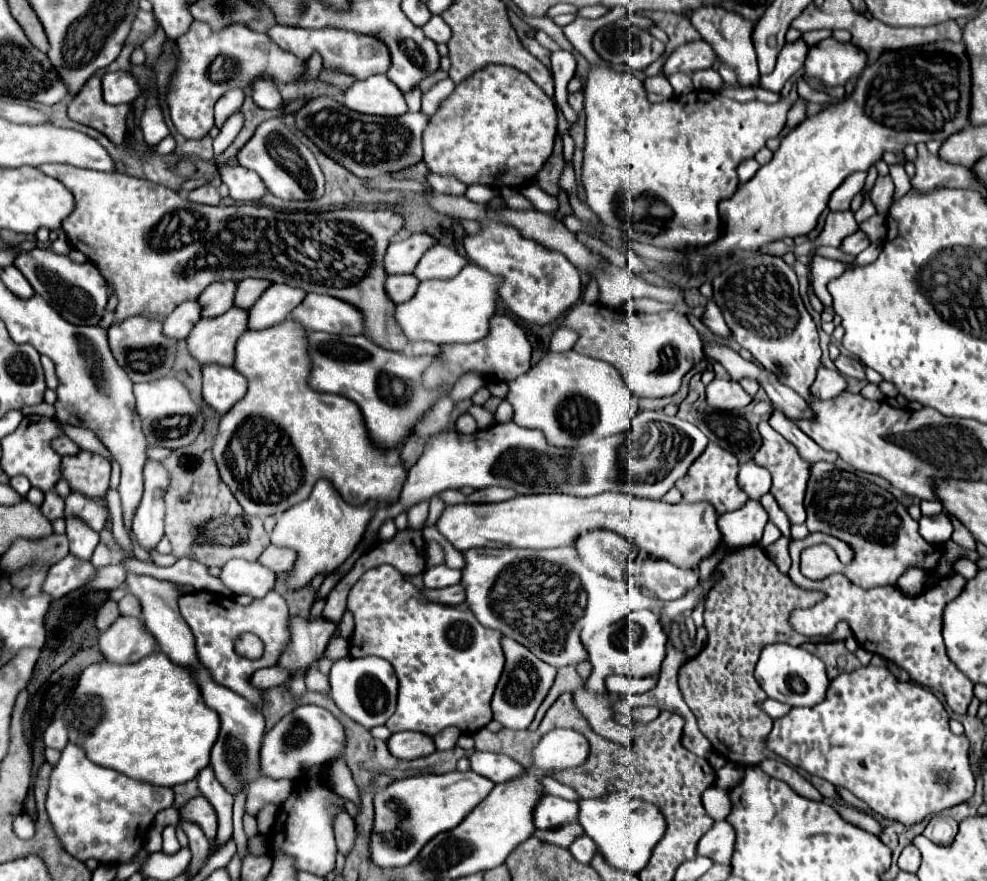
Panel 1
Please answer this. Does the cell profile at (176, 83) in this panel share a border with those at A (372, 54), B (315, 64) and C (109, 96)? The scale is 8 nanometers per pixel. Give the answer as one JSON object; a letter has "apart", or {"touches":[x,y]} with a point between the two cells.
{"A":{"touches":[284,49]},"B":{"touches":[303,73]},"C":"apart"}

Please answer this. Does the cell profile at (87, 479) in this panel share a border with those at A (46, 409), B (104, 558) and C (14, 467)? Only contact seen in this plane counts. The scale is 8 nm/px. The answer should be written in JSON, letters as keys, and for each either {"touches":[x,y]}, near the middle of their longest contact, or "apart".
{"A":"apart","B":"apart","C":{"touches":[59,467]}}

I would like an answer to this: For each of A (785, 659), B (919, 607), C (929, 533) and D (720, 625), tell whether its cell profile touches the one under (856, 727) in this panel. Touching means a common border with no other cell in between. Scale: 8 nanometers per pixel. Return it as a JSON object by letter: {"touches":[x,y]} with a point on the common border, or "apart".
{"A":{"touches":[815,703]},"B":{"touches":[926,687]},"C":"apart","D":{"touches":[765,740]}}

